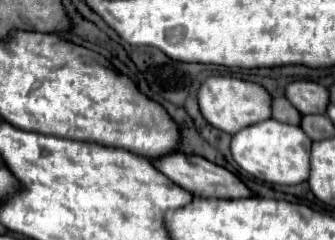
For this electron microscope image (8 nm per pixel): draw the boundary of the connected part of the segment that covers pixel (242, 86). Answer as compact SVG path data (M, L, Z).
M214 75L214 77L208 77L200 85L196 99L198 99L198 107L200 107L202 117L212 127L226 131L226 133L236 133L236 131L244 129L246 125L270 119L270 95L268 95L268 91L256 83L250 83L250 81Z

